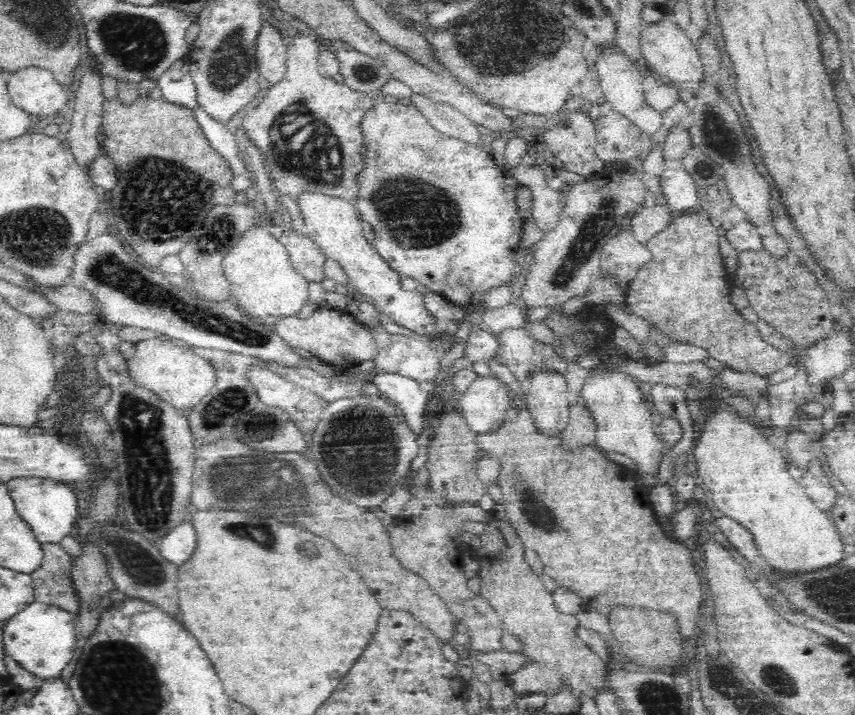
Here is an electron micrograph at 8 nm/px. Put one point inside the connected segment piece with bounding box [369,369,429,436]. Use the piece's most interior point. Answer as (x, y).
(405, 393)

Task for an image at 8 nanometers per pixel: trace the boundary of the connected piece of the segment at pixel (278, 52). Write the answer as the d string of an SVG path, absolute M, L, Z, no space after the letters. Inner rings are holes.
M264 21L255 40L255 61L259 76L266 78L270 86L286 74L286 53L287 45L278 24Z

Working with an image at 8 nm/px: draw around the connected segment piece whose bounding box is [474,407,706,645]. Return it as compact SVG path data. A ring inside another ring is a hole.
M520 407L516 418L513 421L503 421L500 425L497 425L493 430L488 433L477 433L474 439L478 452L484 452L484 454L494 454L490 456L500 465L499 475L497 478L497 485L499 486L499 492L501 497L501 504L506 508L506 514L508 514L508 520L510 524L514 526L514 530L517 532L517 536L522 538L524 548L534 549L543 562L543 573L548 574L552 580L556 580L557 586L566 588L570 592L574 592L576 596L580 596L581 608L586 612L598 612L602 616L610 616L610 612L616 608L616 606L626 606L626 608L652 608L652 610L662 610L662 612L668 612L671 614L678 625L678 632L682 636L682 644L686 642L696 642L697 640L690 640L696 632L694 632L694 626L696 626L696 618L699 619L700 604L704 603L706 597L705 594L705 582L704 577L699 573L699 568L694 562L694 556L692 556L692 550L683 544L681 540L674 540L666 534L664 527L660 525L660 522L652 508L652 503L649 501L647 490L635 481L635 477L632 475L631 470L624 468L619 464L612 462L605 457L605 452L602 452L601 448L596 444L590 445L578 445L573 449L566 449L564 443L562 443L561 437L547 437L540 434L533 423L530 411L527 408Z

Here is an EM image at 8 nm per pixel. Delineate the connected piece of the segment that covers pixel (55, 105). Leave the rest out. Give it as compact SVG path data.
M26 66L5 75L11 101L35 119L46 118L72 103L72 93L48 69Z

